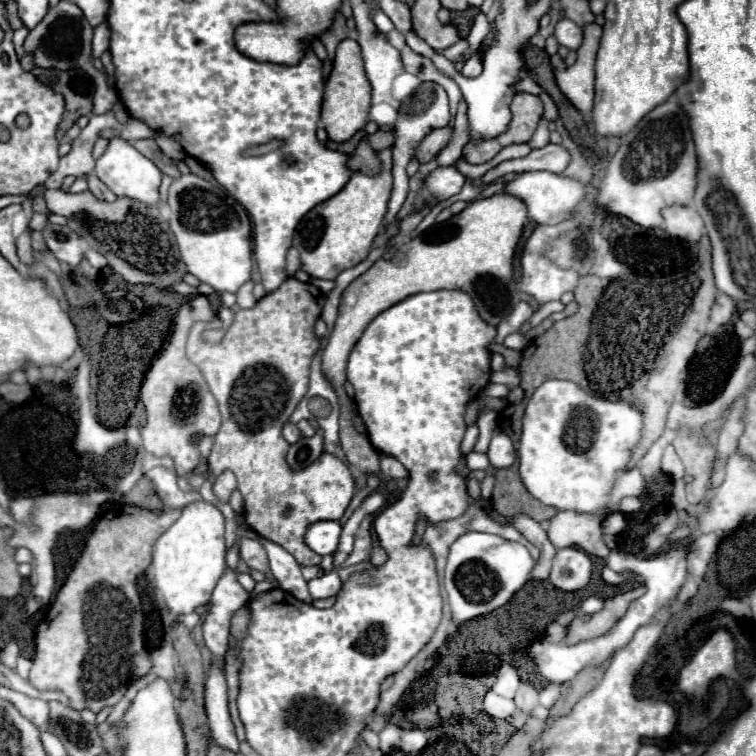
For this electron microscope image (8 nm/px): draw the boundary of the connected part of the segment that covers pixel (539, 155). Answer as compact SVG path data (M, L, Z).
M548 143L542 149L532 149L530 155L520 157L520 159L510 159L488 171L482 179L484 183L490 183L498 177L512 175L512 173L524 173L524 171L550 171L550 173L562 173L570 161L568 151L562 145L552 145Z

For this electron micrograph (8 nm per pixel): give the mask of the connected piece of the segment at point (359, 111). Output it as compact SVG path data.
M344 39L336 49L336 61L328 77L322 101L322 125L328 131L330 141L336 143L348 141L350 137L354 137L356 131L360 131L368 123L370 97L372 97L372 87L364 71L360 45L354 39Z

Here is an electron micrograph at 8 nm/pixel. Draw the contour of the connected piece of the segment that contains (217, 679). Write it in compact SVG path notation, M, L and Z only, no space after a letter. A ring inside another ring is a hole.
M216 665L210 667L206 679L206 715L212 739L218 747L228 751L238 751L238 739L234 733L234 725L228 713L228 693L226 693L226 679L224 671Z

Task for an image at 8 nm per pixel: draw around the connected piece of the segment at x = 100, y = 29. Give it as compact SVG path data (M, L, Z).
M106 23L98 25L94 29L94 41L92 41L92 55L98 59L110 45L110 27Z

